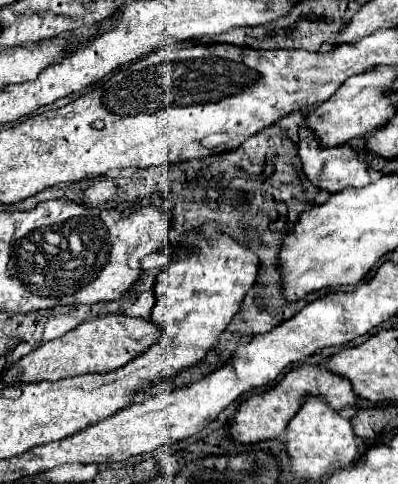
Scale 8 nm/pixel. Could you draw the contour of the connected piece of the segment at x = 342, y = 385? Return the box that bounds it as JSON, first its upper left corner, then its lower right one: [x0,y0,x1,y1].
[231,364,357,444]

